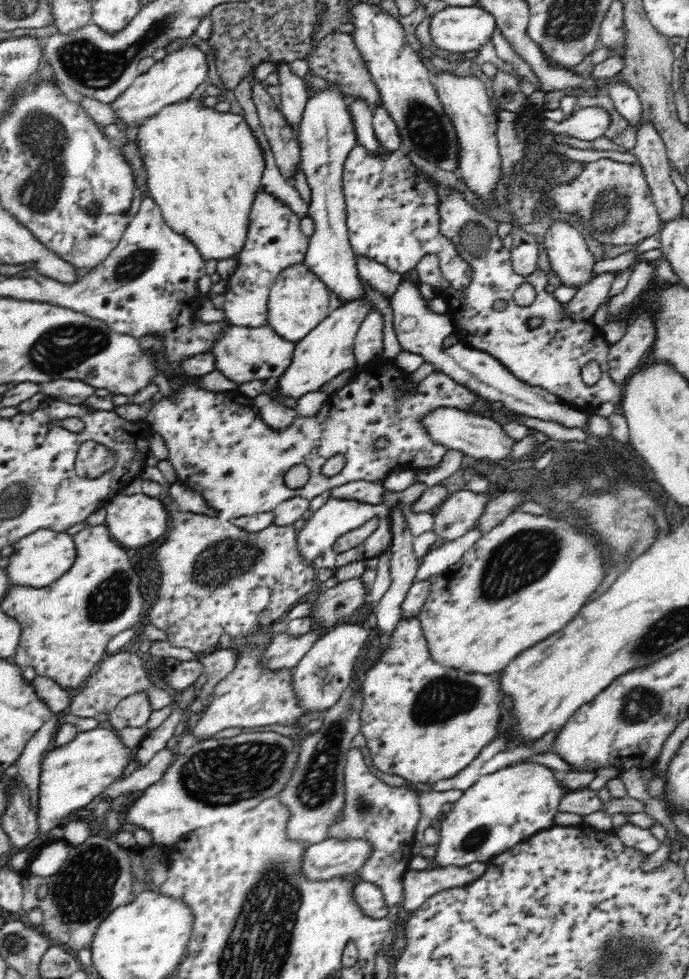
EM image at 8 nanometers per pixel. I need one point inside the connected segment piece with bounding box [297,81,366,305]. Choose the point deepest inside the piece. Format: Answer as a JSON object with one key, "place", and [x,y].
{"place":[326,134]}

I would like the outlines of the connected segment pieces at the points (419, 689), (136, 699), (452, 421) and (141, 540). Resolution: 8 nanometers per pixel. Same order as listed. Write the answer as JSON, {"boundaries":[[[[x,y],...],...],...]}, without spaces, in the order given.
{"boundaries":[[[[416,617],[406,618],[401,622],[398,622],[396,629],[391,634],[389,646],[390,650],[383,655],[379,655],[376,662],[364,671],[364,675],[361,679],[363,704],[359,732],[365,737],[365,746],[368,748],[370,758],[372,759],[371,764],[381,773],[400,776],[400,778],[404,778],[409,782],[422,782],[422,784],[432,785],[434,782],[438,782],[438,780],[452,778],[454,774],[460,772],[465,766],[468,766],[470,761],[474,760],[474,756],[502,732],[504,712],[501,706],[502,696],[500,694],[500,689],[498,689],[500,672],[489,675],[482,673],[462,673],[462,671],[458,671],[458,669],[448,669],[448,667],[444,667],[444,665],[433,662],[432,658],[429,656],[427,642],[426,639],[424,639],[424,633],[422,633],[420,622]]],[[[146,693],[131,694],[109,714],[108,724],[117,733],[124,728],[142,728],[150,718],[150,713],[150,701],[146,699]]],[[[438,406],[432,412],[424,414],[420,418],[424,433],[430,437],[434,445],[442,445],[446,450],[462,451],[472,458],[490,458],[490,460],[504,460],[510,450],[514,440],[506,437],[502,425],[494,421],[490,416],[478,415],[477,413],[466,412],[453,406]]],[[[114,493],[105,499],[100,508],[105,510],[105,519],[102,525],[106,525],[113,540],[124,547],[148,548],[158,538],[162,538],[168,530],[168,513],[166,513],[160,497],[150,497],[143,493],[133,495]]]]}

